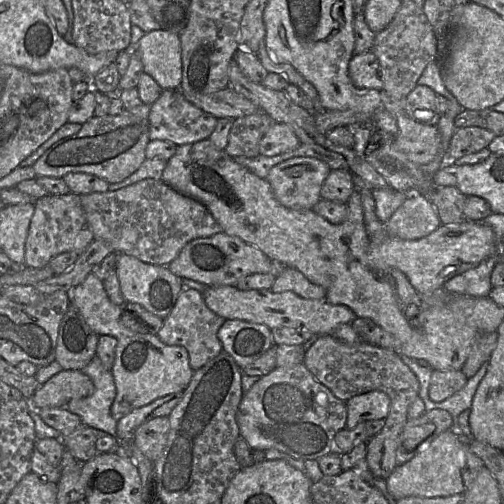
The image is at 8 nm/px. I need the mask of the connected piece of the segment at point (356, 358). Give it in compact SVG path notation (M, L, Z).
M331 335L318 337L307 349L303 364L318 382L344 402L371 391L383 391L389 396L389 414L385 418L382 430L367 442L366 456L371 473L377 478L387 480L397 466L396 451L408 419L408 409L418 396L419 382L416 375L391 349L380 348L363 341L349 344Z

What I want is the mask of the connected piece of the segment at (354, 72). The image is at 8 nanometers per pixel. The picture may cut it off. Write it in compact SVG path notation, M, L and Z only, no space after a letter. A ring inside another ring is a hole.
M372 50L354 54L349 62L348 74L357 88L380 91L383 87L380 64Z

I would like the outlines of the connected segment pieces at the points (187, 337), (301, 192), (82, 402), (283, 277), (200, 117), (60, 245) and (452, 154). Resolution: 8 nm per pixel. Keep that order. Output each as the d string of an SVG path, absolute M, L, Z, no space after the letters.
M183 287L157 336L166 345L184 347L189 354L190 367L196 371L222 352L222 344L217 334L225 321L225 318L218 316L207 307L202 293Z
M308 156L293 157L272 167L266 177L277 201L293 210L312 210L321 199L321 187L329 175L328 164Z
M97 355L81 372L92 380L95 386L94 393L86 398L71 400L60 408L79 416L84 426L116 437L117 420L111 415L111 406L116 397L112 372L104 367Z
M283 266L275 277L271 287L274 293L291 291L304 299L325 300L326 291L323 287L310 282L302 273L291 267Z
M163 90L160 97L151 104L149 112L150 140L170 141L177 146L209 139L218 119L184 98L180 90Z
M46 195L36 199L25 245L25 267L43 268L59 254L82 253L94 240L93 232L82 208L80 195Z
M477 126L457 128L448 147L447 162L481 151L495 136L493 131Z

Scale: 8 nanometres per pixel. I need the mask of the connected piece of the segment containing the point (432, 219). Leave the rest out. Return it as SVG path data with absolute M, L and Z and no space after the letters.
M417 188L407 192L408 198L385 224L389 236L415 240L427 236L442 225L429 197Z

